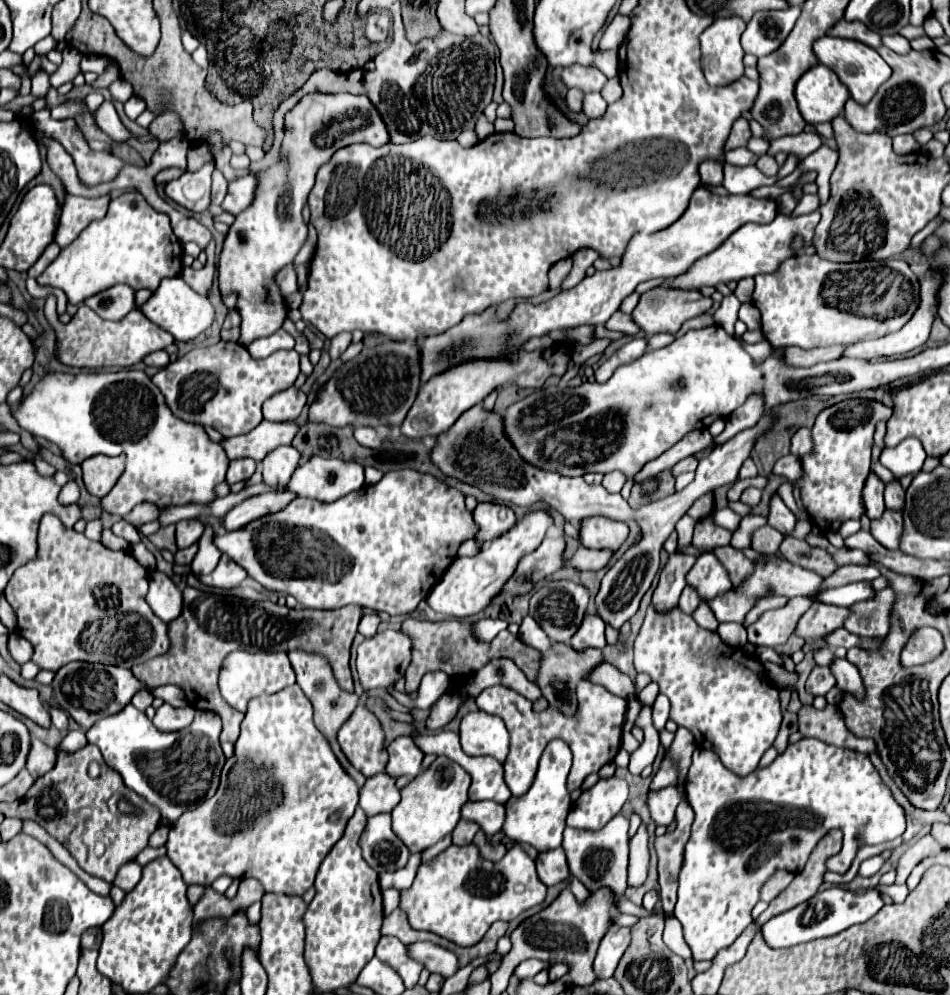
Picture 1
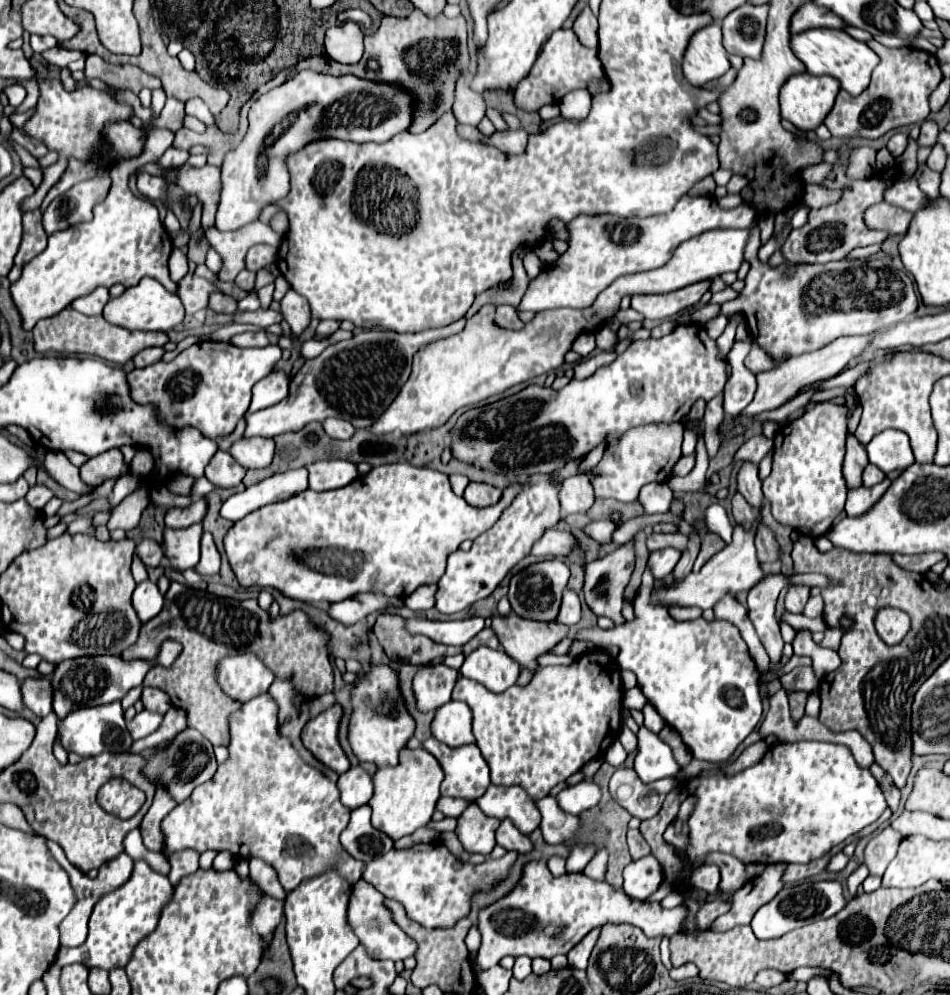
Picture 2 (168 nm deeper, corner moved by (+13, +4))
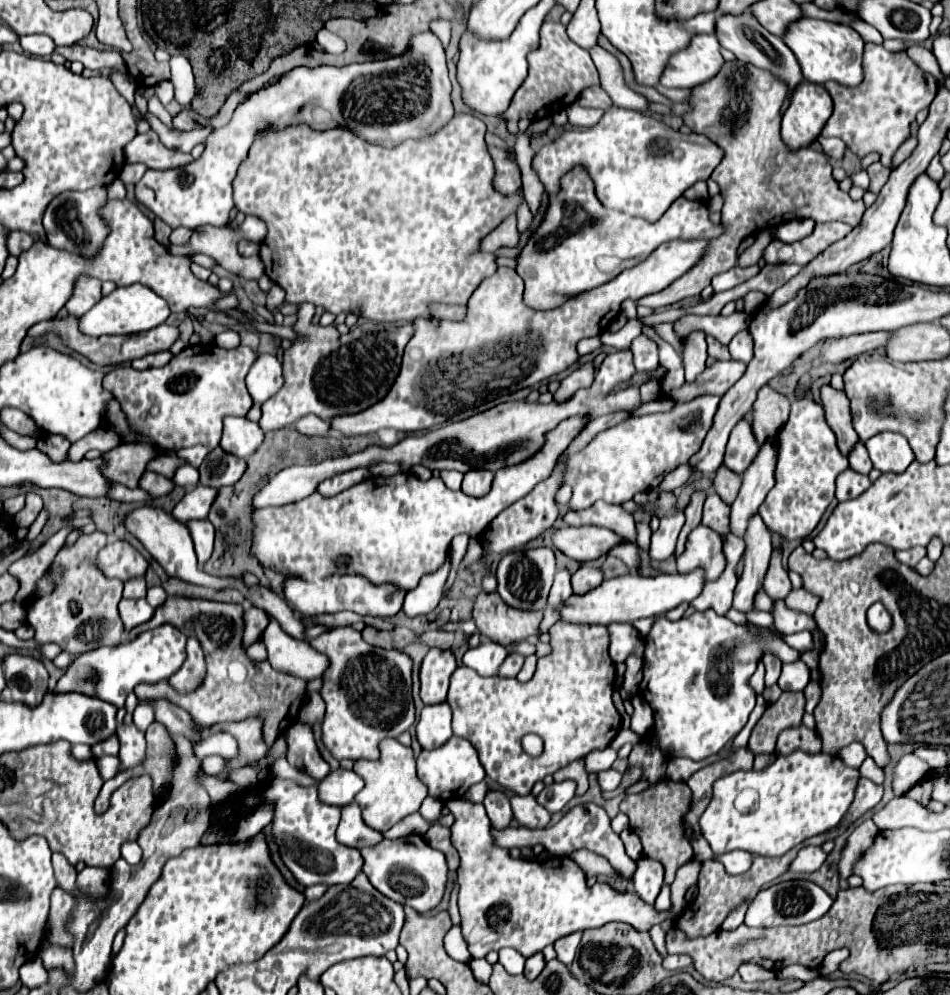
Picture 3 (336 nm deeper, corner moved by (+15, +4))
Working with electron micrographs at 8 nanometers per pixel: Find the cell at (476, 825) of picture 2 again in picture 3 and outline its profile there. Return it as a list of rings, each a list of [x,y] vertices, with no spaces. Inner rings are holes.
[[[451,799],[447,801],[447,809],[455,815],[451,843],[461,857],[461,867],[457,871],[461,931],[469,945],[469,953],[475,959],[503,947],[515,947],[523,957],[531,957],[573,931],[601,927],[611,921],[629,923],[637,927],[637,931],[649,931],[653,925],[665,921],[675,923],[687,907],[685,893],[697,883],[701,869],[701,863],[695,859],[678,869],[670,885],[671,909],[669,913],[659,913],[653,905],[645,903],[631,891],[617,891],[609,883],[595,883],[589,887],[585,873],[569,857],[551,857],[549,861],[553,863],[513,859],[507,849],[495,845],[489,817],[479,803]]]

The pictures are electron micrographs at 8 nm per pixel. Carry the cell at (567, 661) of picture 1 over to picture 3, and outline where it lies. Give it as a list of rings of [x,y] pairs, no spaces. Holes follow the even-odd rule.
[[[479,593],[473,609],[473,621],[479,633],[487,635],[491,641],[511,647],[513,643],[525,641],[529,635],[539,637],[539,623],[543,611],[521,611],[513,609],[497,593]]]

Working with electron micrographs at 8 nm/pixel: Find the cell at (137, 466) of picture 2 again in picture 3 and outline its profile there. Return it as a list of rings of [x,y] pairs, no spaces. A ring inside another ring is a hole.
[[[159,455],[159,457],[155,457],[155,459],[149,461],[147,469],[149,469],[149,471],[157,471],[157,473],[165,473],[165,475],[169,475],[169,479],[171,479],[173,473],[175,473],[175,469],[177,469],[179,465],[183,465],[183,463],[185,463],[185,461],[177,459],[175,455]]]

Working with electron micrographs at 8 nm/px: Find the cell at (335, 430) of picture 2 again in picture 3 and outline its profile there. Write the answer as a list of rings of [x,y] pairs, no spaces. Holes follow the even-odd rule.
[[[307,415],[295,423],[295,429],[305,433],[305,435],[329,435],[331,427],[329,421],[317,417],[317,415]]]

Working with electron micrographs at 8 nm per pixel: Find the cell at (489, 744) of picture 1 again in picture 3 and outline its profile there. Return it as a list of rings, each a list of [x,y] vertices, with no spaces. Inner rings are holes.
[[[437,703],[423,707],[419,723],[417,723],[417,739],[423,749],[435,749],[445,745],[453,737],[453,727],[451,727],[451,707],[449,703]]]

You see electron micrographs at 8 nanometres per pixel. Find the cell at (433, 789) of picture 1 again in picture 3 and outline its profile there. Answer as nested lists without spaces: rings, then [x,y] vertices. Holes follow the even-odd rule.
[[[385,739],[381,745],[381,759],[355,761],[353,771],[365,779],[365,787],[355,797],[355,803],[363,809],[363,821],[377,831],[387,831],[411,813],[417,813],[423,799],[427,797],[427,787],[417,777],[417,761],[411,747],[401,745],[397,739]]]

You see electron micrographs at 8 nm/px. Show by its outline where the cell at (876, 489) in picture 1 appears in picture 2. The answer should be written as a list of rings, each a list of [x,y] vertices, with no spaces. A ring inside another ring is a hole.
[[[847,431],[847,445],[845,445],[845,465],[843,475],[847,481],[847,487],[857,487],[861,483],[863,467],[869,463],[865,447],[859,443],[859,439]]]

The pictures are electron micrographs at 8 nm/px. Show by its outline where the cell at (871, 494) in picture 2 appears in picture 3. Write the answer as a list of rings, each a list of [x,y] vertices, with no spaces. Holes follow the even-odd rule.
[[[847,469],[843,471],[839,477],[837,477],[837,501],[849,501],[849,499],[855,499],[857,495],[865,493],[869,487],[871,487],[871,479],[865,477],[865,475],[859,475],[855,473],[853,469]]]

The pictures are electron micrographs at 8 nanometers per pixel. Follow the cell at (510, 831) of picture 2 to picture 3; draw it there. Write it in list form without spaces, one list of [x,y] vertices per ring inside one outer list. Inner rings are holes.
[[[491,791],[485,801],[483,801],[485,809],[487,809],[487,815],[491,819],[491,825],[493,829],[497,831],[503,831],[511,825],[513,821],[513,811],[509,807],[509,797],[501,791]]]

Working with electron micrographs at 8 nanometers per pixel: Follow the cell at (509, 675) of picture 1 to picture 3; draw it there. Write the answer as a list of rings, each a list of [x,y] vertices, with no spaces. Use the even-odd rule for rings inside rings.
[[[487,641],[477,645],[475,649],[469,649],[463,655],[463,665],[475,669],[481,677],[495,677],[501,667],[501,661],[505,661],[507,655],[509,651],[505,647],[501,647],[499,643]]]

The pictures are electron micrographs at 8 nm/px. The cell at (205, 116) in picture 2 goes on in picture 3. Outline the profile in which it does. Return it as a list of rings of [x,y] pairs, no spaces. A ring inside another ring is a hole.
[[[184,55],[172,56],[170,61],[171,82],[174,85],[175,100],[183,107],[191,107],[196,94],[192,66]]]

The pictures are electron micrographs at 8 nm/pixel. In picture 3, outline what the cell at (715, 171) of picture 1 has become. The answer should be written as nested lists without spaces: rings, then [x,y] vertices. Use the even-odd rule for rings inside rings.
[[[697,181],[693,187],[689,187],[683,197],[687,199],[695,199],[695,201],[709,201],[709,193],[707,193],[707,183],[705,181]]]

